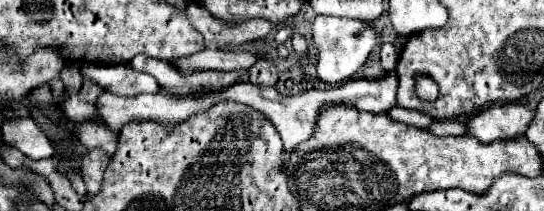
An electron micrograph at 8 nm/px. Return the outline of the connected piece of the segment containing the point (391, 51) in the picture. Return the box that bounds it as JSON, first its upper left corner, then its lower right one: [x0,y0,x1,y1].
[381,44,397,72]

